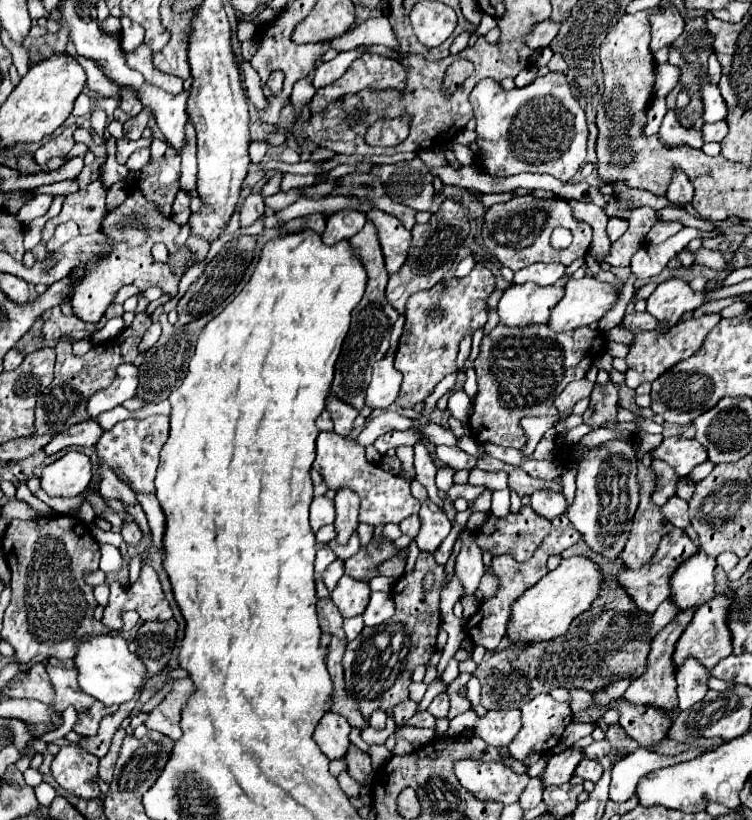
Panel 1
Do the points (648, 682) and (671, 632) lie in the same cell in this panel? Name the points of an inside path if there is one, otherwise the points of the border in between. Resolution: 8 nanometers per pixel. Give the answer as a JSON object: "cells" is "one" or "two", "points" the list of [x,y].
{"cells":"one","points":[[661,662]]}

